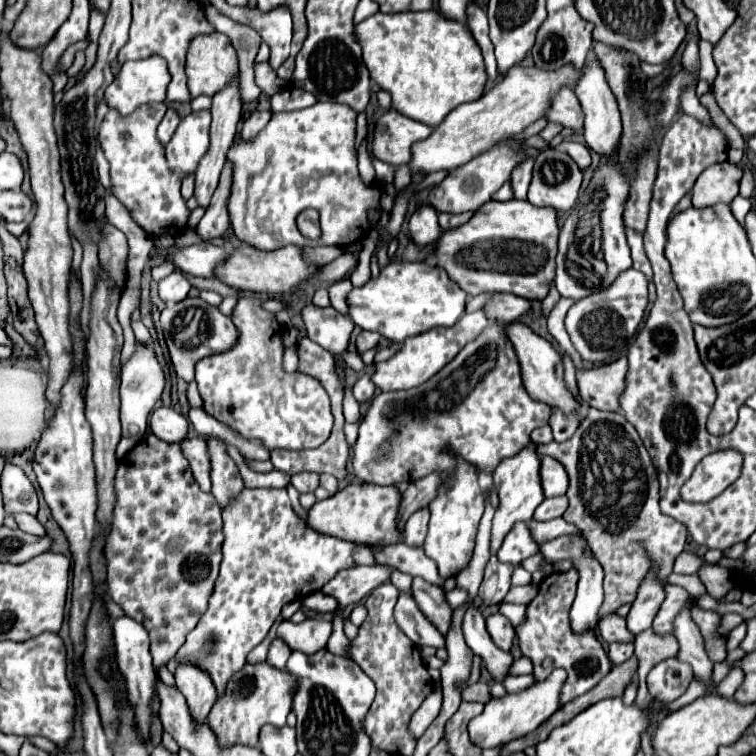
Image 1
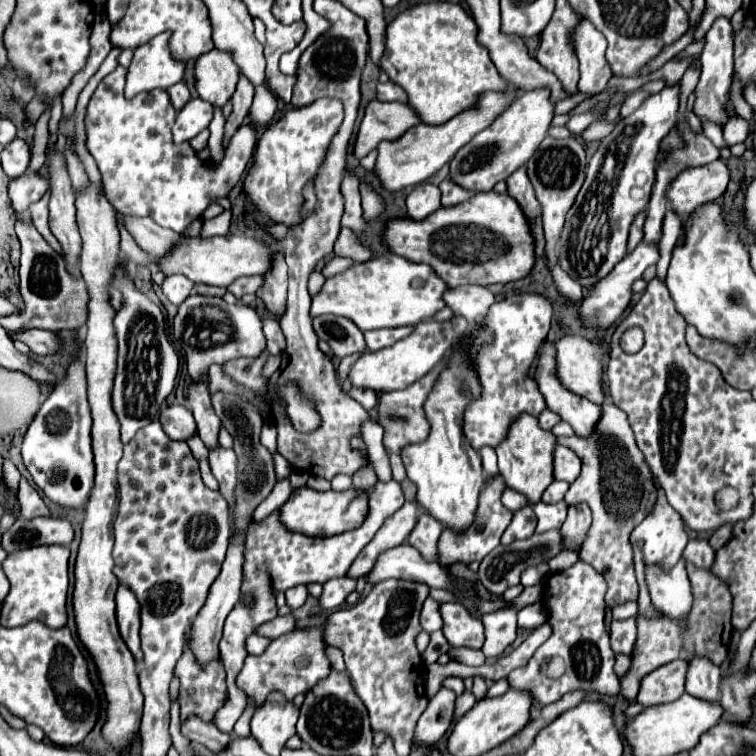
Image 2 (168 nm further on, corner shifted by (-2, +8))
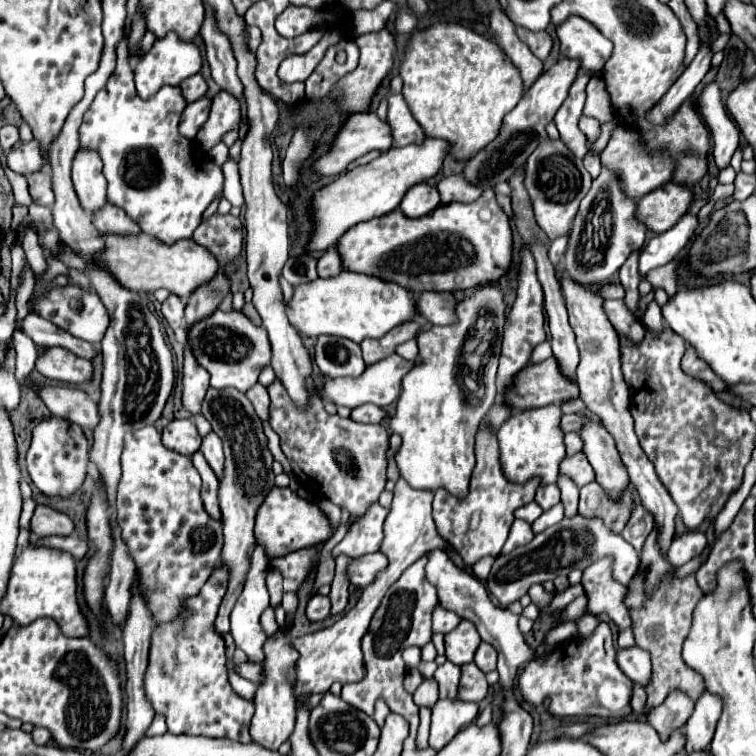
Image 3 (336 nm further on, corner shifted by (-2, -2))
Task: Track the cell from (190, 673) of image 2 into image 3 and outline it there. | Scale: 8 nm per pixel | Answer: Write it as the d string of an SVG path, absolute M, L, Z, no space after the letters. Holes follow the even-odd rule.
M217 563L201 591L185 601L185 611L177 619L155 627L143 689L155 713L165 715L171 733L227 737L251 743L249 725L253 717L253 703L231 689L225 665L225 641L215 631L217 609L227 591L227 583L229 569L223 563Z

